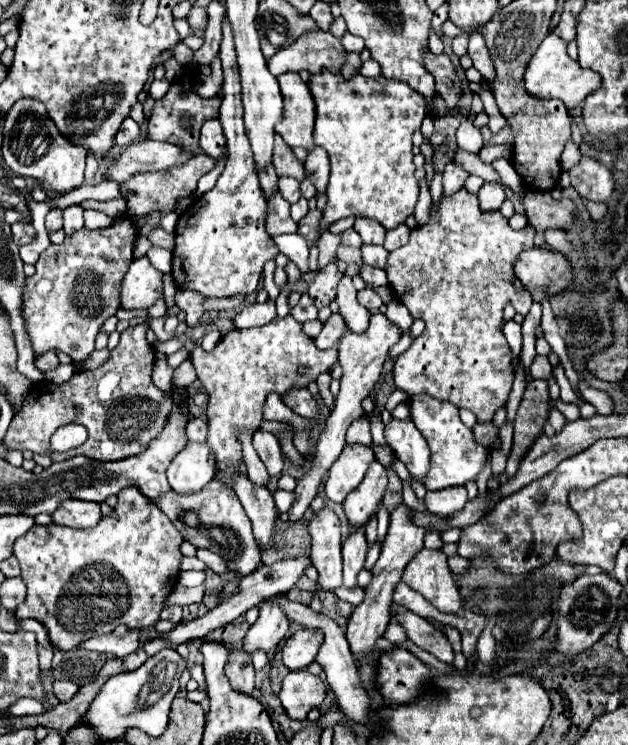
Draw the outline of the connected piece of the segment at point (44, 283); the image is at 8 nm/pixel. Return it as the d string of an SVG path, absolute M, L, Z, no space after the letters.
M128 214L114 220L112 226L100 228L100 230L86 230L82 228L74 236L66 236L64 244L56 246L52 244L40 254L40 260L36 262L36 274L26 280L24 288L24 320L28 328L28 336L34 346L34 354L42 354L48 350L62 350L66 352L74 364L86 360L94 350L96 334L100 332L100 326L116 314L120 308L120 284L124 278L124 272L128 272L134 256L134 244L138 238L138 230Z

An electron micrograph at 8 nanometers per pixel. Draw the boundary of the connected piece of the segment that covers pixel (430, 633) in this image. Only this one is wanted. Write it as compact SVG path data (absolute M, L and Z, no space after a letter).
M404 612L404 616L396 616L396 620L406 628L408 638L416 646L434 654L438 660L442 660L446 664L454 662L454 650L446 638L446 634L432 628L432 624L428 624L426 618L416 616L414 612Z

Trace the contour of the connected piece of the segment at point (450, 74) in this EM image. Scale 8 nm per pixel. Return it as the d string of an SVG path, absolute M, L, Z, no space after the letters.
M424 48L424 66L436 80L436 94L444 100L448 110L458 106L462 94L462 82L456 74L456 68L448 54L432 54L430 48Z

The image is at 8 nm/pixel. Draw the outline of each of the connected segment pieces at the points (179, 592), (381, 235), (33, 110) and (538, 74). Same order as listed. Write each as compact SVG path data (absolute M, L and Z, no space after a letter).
M176 586L166 598L164 598L164 608L168 606L188 606L192 602L200 602L204 594L204 586L196 588L186 588L186 586Z
M356 218L354 230L362 236L364 244L384 244L386 228L380 222L374 222L368 218Z
M28 98L18 100L4 118L2 132L4 132L2 158L12 172L20 176L38 178L42 184L50 186L54 194L68 194L84 182L86 150L82 146L70 144L60 136L58 128L52 124L52 120L48 120L44 104Z
M550 32L544 38L544 42L538 46L536 54L532 56L532 62L528 64L524 80L526 80L528 92L532 92L538 98L558 98L566 104L566 108L578 106L590 92L600 88L600 82L602 82L598 72L580 68L580 64L568 56L566 44L556 32Z

